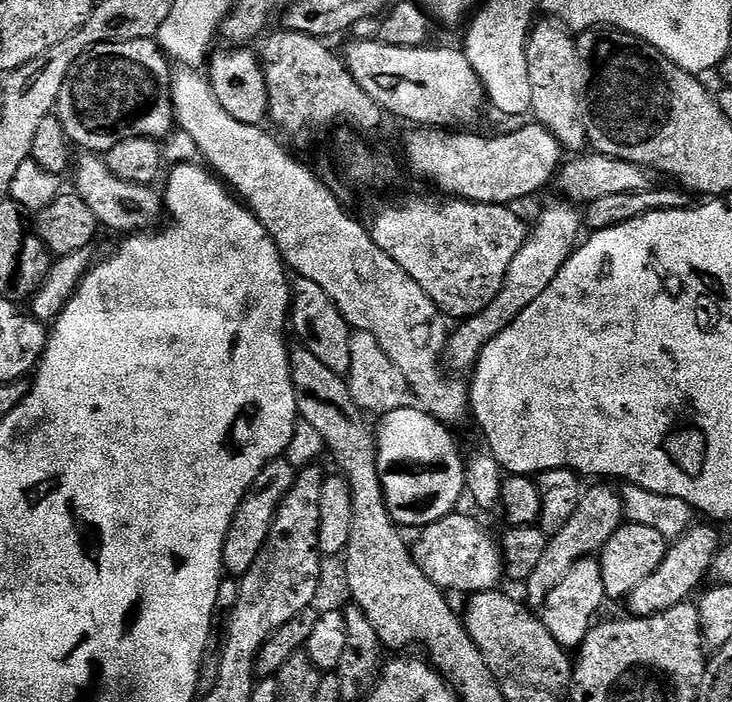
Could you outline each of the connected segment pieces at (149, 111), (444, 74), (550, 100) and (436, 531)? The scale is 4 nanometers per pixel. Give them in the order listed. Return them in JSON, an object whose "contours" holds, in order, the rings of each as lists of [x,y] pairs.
{"contours":[[[[155,39],[118,42],[117,44],[96,44],[88,52],[83,52],[78,58],[78,62],[74,62],[70,74],[66,74],[66,82],[62,82],[62,94],[60,95],[60,102],[58,105],[58,115],[62,122],[62,126],[66,130],[69,141],[71,141],[75,147],[77,144],[78,147],[84,148],[80,150],[88,154],[106,154],[114,146],[118,146],[118,142],[124,142],[130,138],[142,138],[145,136],[151,140],[159,141],[161,139],[160,136],[166,135],[176,124],[176,111],[172,105],[173,75],[173,65],[170,63],[169,57],[166,55],[164,49],[160,47]]],[[[379,38],[355,40],[346,45],[342,59],[354,82],[374,98],[385,113],[409,120],[412,126],[452,126],[480,116],[486,100],[486,85],[476,67],[459,47],[390,46]]],[[[544,18],[533,27],[528,38],[528,65],[534,82],[531,115],[560,143],[561,149],[580,154],[589,147],[588,86],[590,64],[576,45],[577,37],[559,20]]],[[[454,510],[446,518],[419,529],[420,536],[411,545],[410,551],[416,564],[438,587],[452,592],[491,592],[499,589],[500,576],[505,575],[506,564],[502,559],[502,548],[496,540],[472,516],[463,516]]]]}

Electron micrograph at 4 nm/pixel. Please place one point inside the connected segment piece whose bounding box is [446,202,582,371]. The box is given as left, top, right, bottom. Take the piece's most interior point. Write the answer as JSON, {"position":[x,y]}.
{"position":[551,244]}

